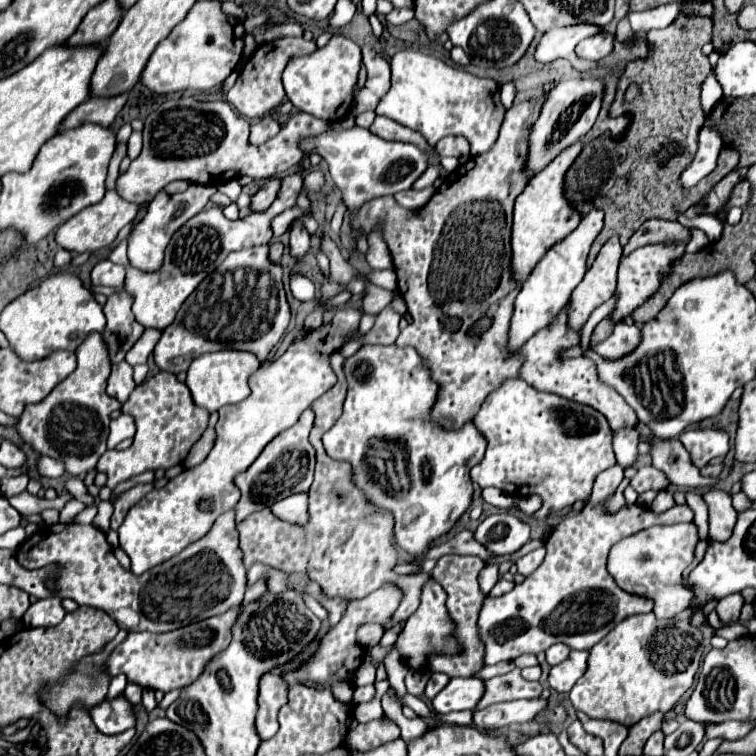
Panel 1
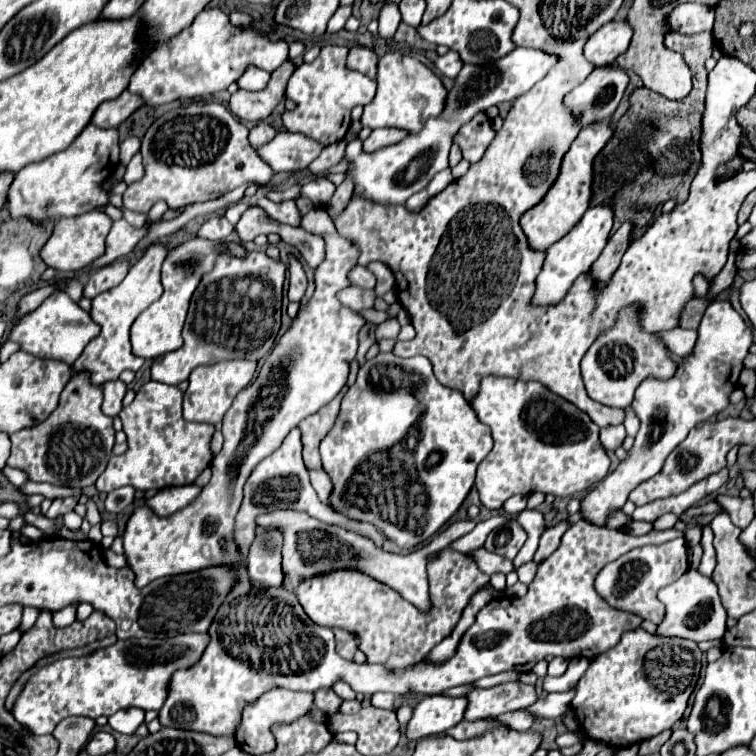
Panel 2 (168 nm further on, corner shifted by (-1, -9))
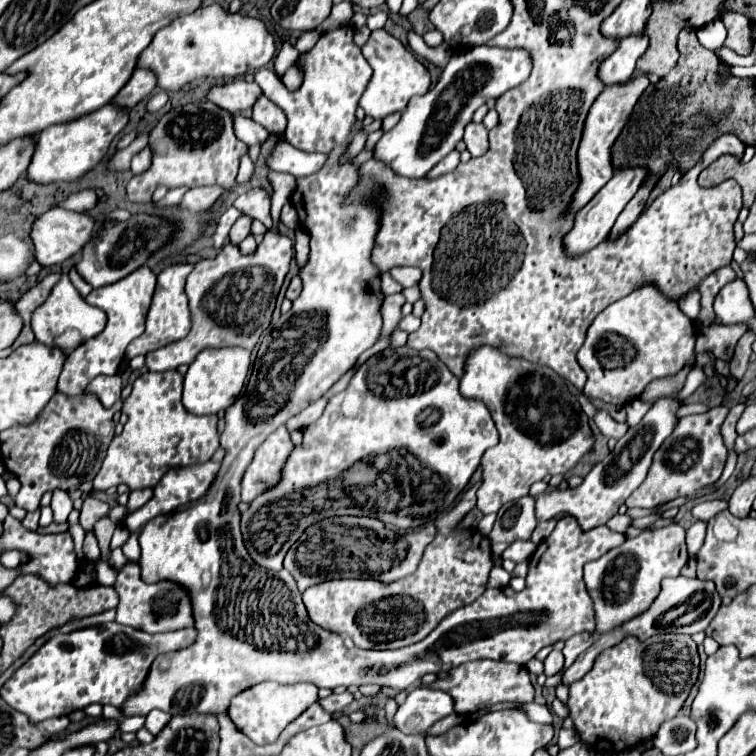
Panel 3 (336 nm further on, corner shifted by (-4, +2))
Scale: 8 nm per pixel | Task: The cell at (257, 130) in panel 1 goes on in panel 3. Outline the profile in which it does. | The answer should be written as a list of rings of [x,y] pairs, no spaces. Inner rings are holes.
[[[262,95],[262,97],[254,103],[252,119],[254,119],[256,123],[260,123],[270,135],[276,135],[276,137],[282,137],[282,135],[284,135],[284,129],[286,129],[284,111],[278,109],[278,105],[274,105],[268,97]]]

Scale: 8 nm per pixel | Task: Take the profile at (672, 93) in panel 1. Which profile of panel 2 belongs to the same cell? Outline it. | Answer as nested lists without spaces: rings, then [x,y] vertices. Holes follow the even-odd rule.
[[[669,32],[665,36],[665,46],[669,50],[681,52],[687,66],[691,68],[693,74],[693,90],[689,96],[683,100],[669,100],[657,92],[651,92],[649,88],[635,88],[629,96],[629,108],[617,122],[617,128],[613,132],[613,138],[605,144],[605,148],[597,154],[593,162],[593,194],[591,194],[591,208],[599,204],[613,204],[615,212],[615,224],[613,232],[623,224],[631,222],[633,230],[645,228],[653,220],[653,210],[649,208],[639,208],[635,210],[635,204],[645,204],[645,202],[667,202],[671,198],[677,198],[677,204],[685,202],[689,196],[689,186],[691,180],[695,178],[699,170],[699,138],[701,138],[701,114],[705,110],[705,90],[707,90],[707,70],[699,68],[699,50],[703,50],[703,34],[695,36],[683,36]]]

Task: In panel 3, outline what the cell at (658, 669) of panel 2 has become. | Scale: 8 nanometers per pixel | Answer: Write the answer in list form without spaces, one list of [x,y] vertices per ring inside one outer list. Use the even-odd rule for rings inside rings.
[[[666,633],[666,635],[650,637],[648,641],[626,637],[622,643],[600,653],[594,667],[580,681],[574,681],[570,685],[570,699],[568,699],[570,715],[568,717],[572,719],[574,729],[578,731],[582,743],[594,747],[596,751],[620,753],[624,749],[632,749],[640,741],[652,739],[660,723],[676,717],[692,685],[698,679],[698,665],[700,665],[700,659],[698,659],[696,643],[686,635]]]

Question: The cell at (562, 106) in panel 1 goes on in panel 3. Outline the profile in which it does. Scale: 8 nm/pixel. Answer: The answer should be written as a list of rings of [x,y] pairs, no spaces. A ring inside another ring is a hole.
[[[636,33],[636,35],[624,37],[620,41],[616,53],[612,53],[604,61],[604,65],[600,65],[600,79],[606,85],[628,81],[634,73],[636,61],[646,53],[646,49],[648,49],[646,33]]]

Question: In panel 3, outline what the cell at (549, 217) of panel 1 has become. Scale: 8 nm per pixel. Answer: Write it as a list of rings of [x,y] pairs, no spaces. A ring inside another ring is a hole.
[[[638,75],[632,77],[630,81],[622,83],[622,85],[608,85],[604,89],[604,93],[600,93],[600,97],[594,101],[586,125],[584,125],[584,135],[582,135],[582,143],[578,149],[578,169],[580,169],[580,187],[574,193],[574,199],[568,207],[568,211],[580,211],[594,193],[598,193],[600,187],[604,187],[604,183],[612,177],[614,167],[612,167],[612,145],[618,139],[622,127],[628,123],[630,113],[638,101],[638,97],[644,93],[644,89],[650,85],[646,75]]]

